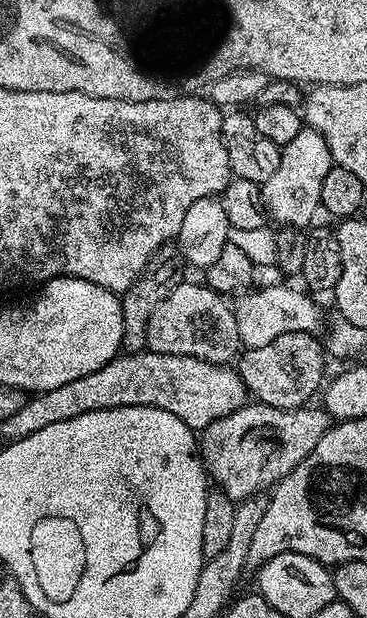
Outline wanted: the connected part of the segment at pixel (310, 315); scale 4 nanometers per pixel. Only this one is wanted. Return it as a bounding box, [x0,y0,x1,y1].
[233,285,319,349]

